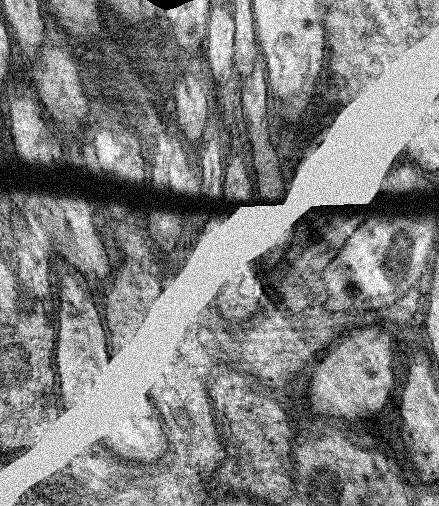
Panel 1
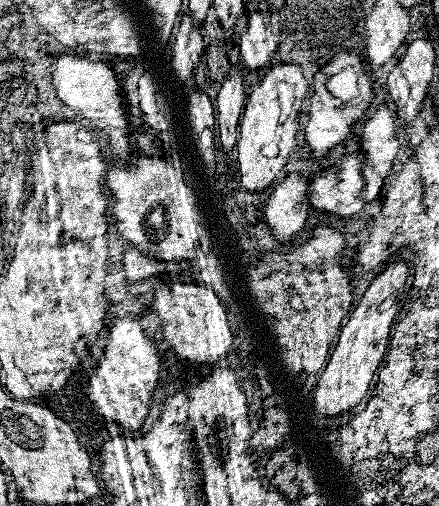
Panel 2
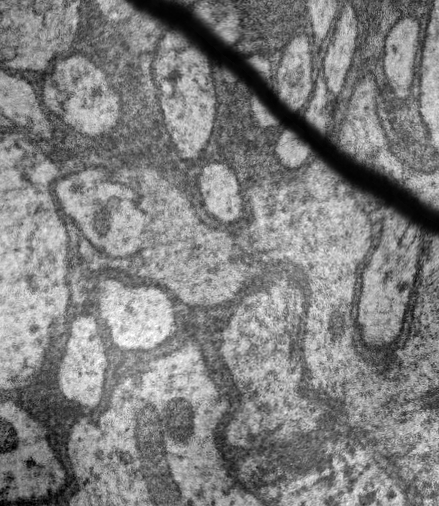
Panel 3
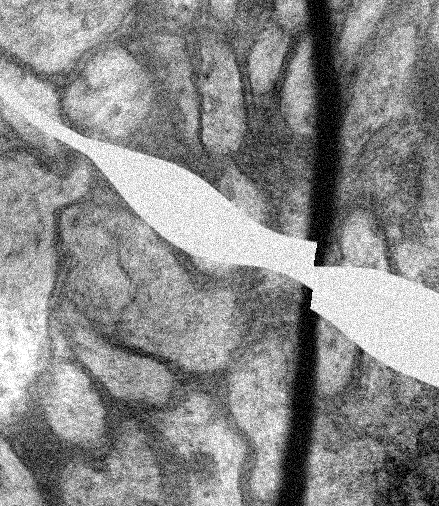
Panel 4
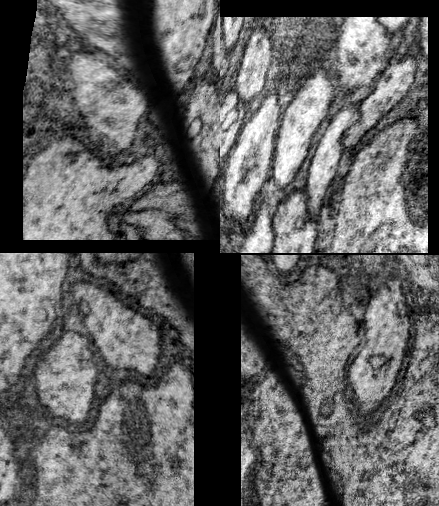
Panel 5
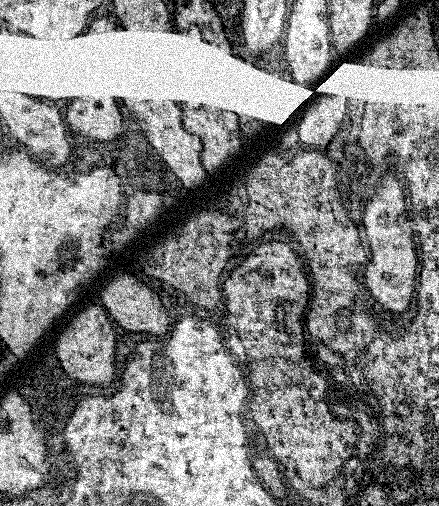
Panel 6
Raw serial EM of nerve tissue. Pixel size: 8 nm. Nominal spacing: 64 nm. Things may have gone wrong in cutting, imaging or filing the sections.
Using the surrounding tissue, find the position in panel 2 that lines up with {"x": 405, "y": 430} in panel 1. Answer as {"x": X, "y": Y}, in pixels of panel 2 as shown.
{"x": 156, "y": 383}

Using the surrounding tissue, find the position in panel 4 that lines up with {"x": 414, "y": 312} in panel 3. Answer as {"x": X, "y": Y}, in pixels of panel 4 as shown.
{"x": 361, "y": 381}

